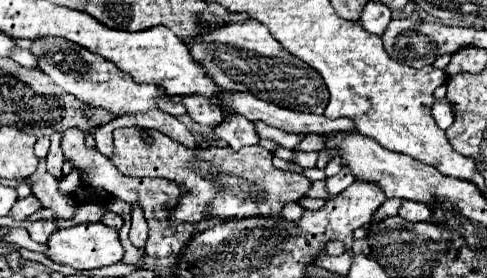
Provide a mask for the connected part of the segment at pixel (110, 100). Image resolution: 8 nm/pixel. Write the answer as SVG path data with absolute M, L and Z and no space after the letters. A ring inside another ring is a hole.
M41 38L41 40L33 42L31 52L39 60L39 68L45 74L49 74L57 86L61 86L65 92L73 94L81 102L101 108L113 116L159 110L159 100L163 100L163 102L171 100L165 94L165 90L157 88L155 84L137 84L135 80L129 78L127 72L121 72L111 60L105 60L103 56L97 56L69 40Z

